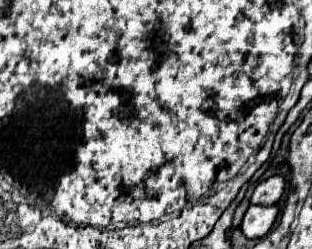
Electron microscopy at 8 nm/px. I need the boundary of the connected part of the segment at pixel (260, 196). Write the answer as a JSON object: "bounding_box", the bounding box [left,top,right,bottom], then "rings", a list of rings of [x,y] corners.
{"bounding_box":[251,176,285,206],"rings":[[[271,176],[267,180],[261,180],[255,190],[253,190],[253,196],[251,196],[251,204],[259,204],[259,206],[271,206],[271,204],[277,204],[279,198],[283,196],[283,186],[285,186],[285,180],[281,176]]]}

